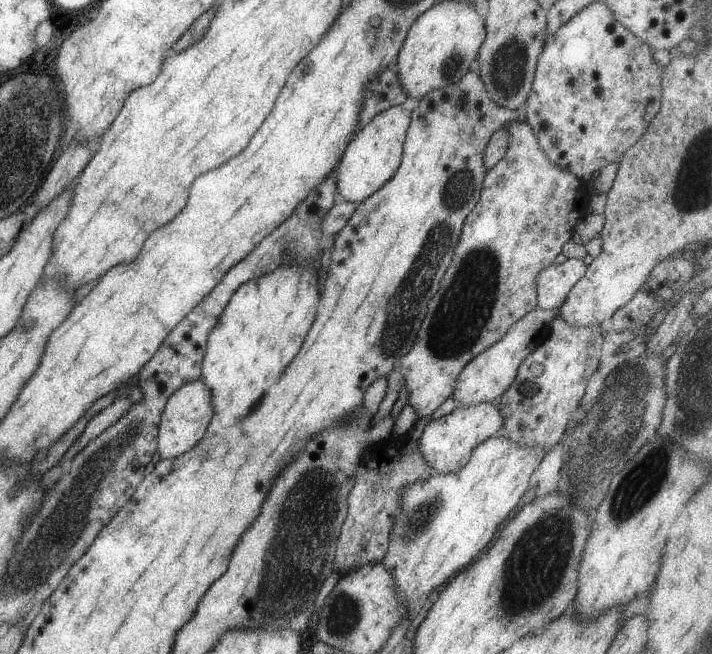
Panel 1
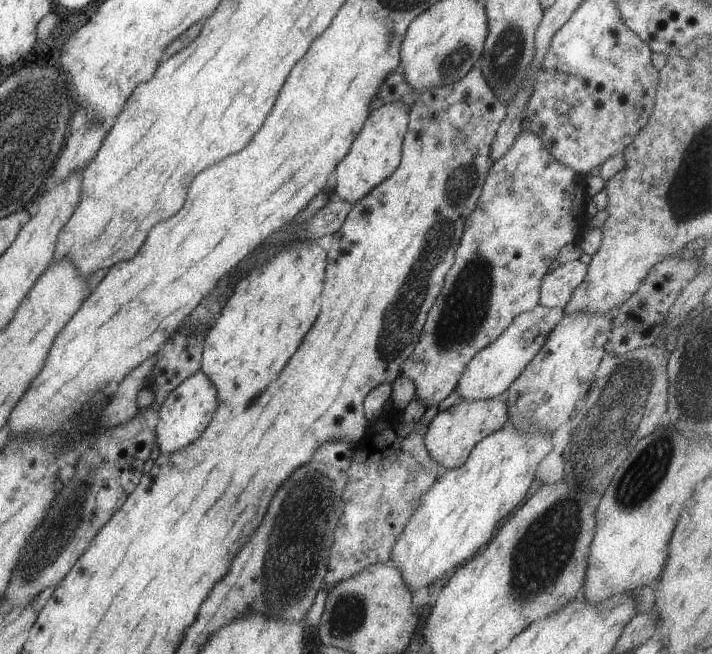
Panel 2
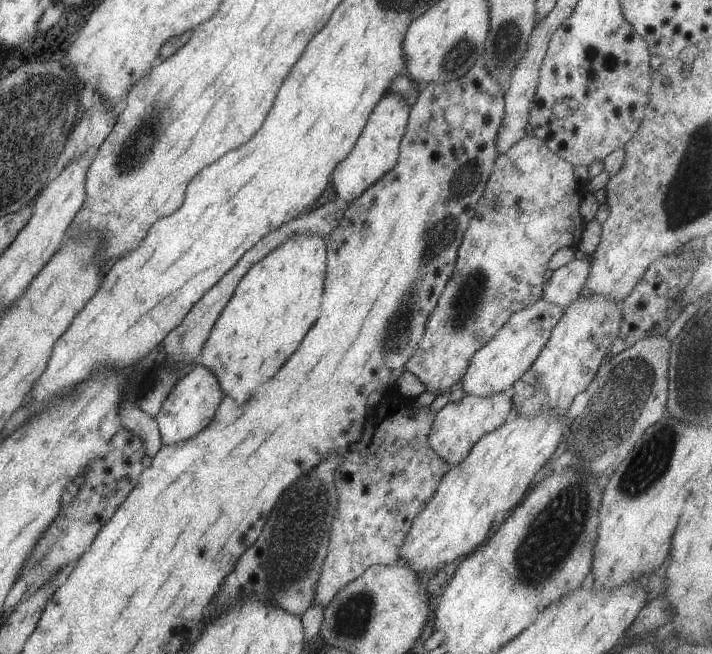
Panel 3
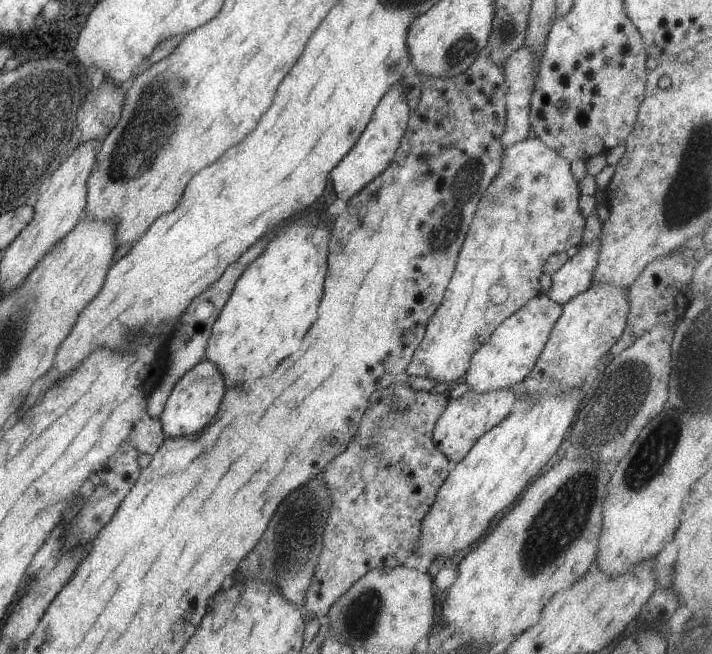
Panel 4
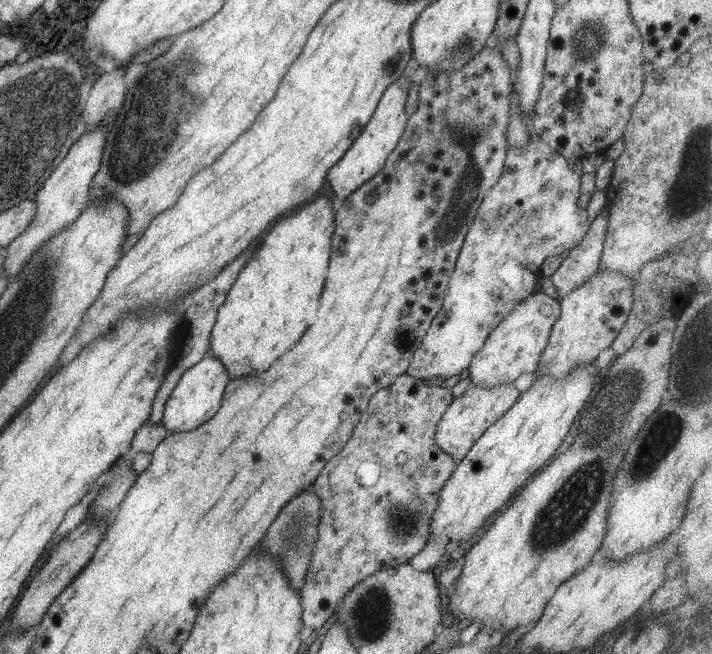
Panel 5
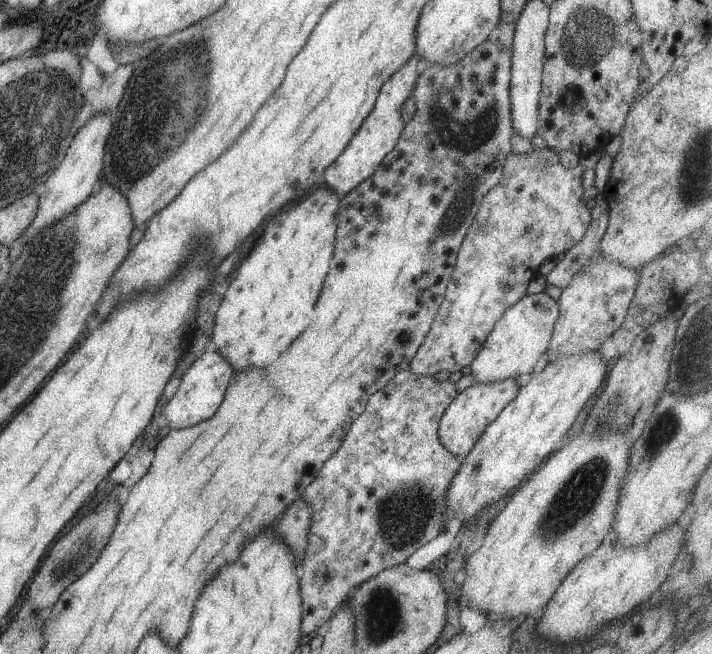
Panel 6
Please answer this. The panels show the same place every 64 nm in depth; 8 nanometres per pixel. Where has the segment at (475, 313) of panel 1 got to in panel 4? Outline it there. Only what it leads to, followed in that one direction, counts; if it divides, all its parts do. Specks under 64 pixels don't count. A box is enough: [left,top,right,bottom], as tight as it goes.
[405,137,586,384]

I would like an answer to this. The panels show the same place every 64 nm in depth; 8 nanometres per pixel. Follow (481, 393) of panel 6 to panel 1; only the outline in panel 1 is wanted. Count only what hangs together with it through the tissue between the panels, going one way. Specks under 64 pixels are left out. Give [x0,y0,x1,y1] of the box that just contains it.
[418,402,504,475]

